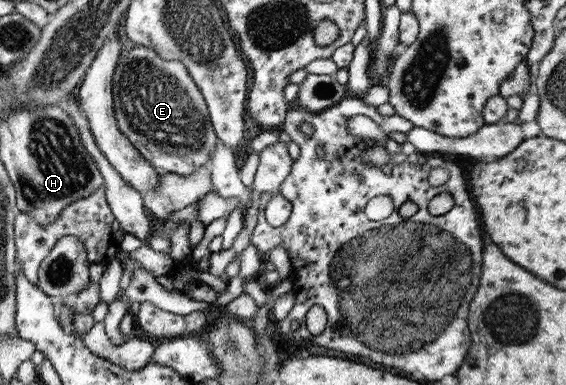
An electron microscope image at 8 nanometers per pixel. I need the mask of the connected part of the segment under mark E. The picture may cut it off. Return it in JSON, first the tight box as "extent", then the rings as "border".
{"extent":[111,45,218,176],"border":[[[133,45],[119,54],[111,88],[119,132],[151,166],[185,176],[206,165],[218,139],[209,122],[204,98],[183,62],[163,60],[151,48]]]}

